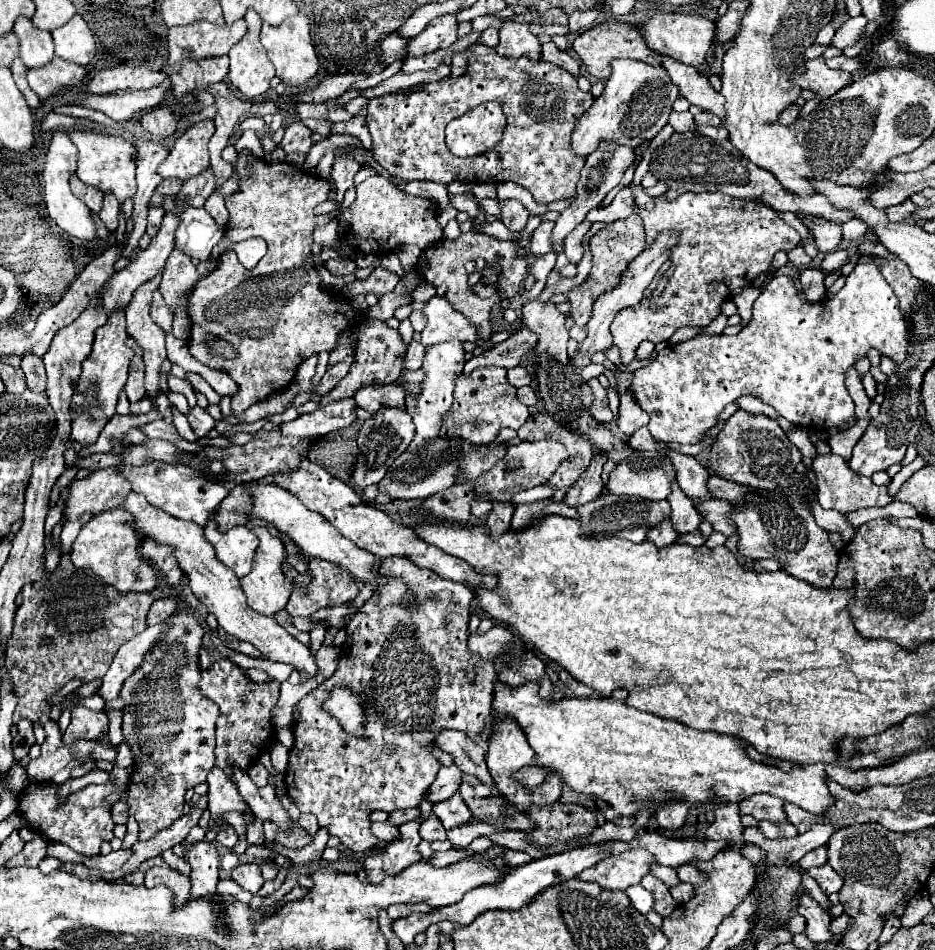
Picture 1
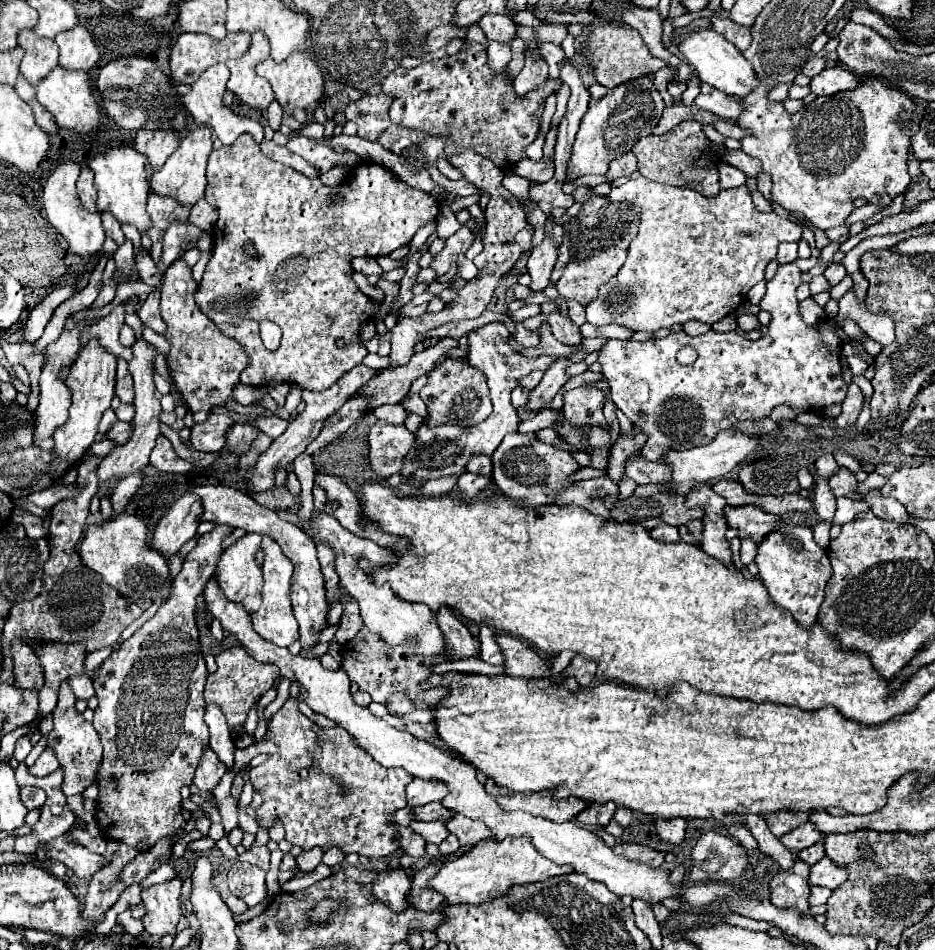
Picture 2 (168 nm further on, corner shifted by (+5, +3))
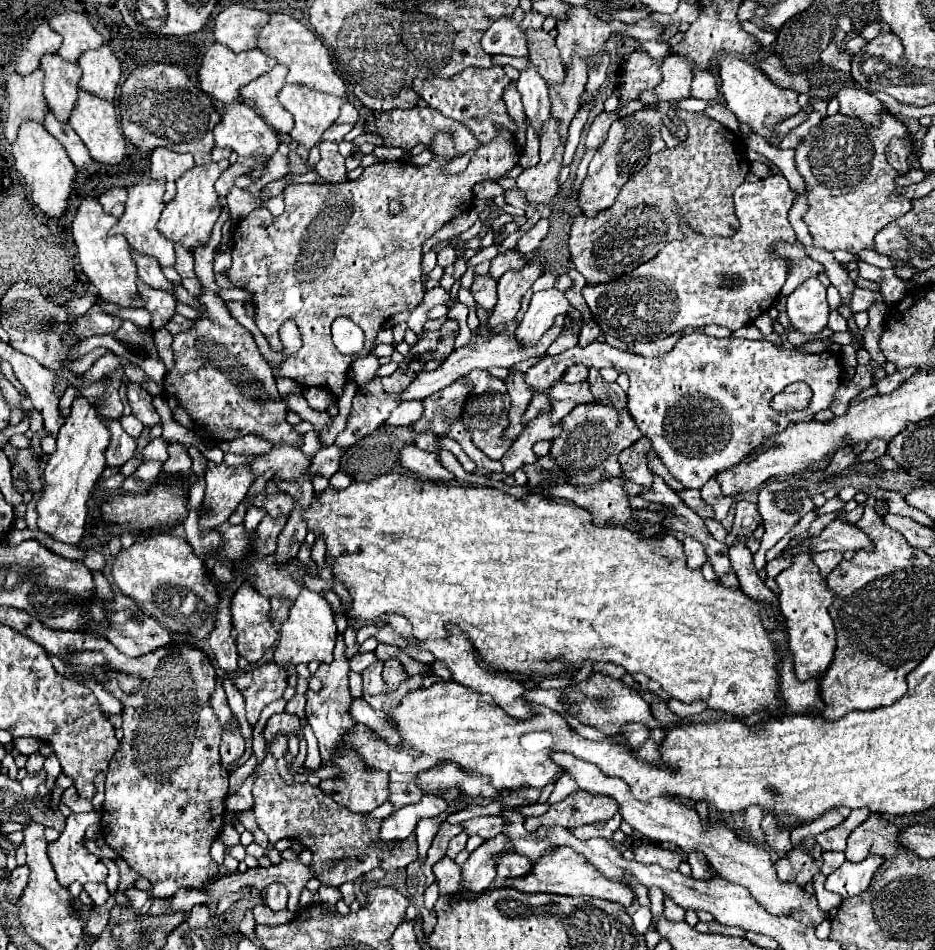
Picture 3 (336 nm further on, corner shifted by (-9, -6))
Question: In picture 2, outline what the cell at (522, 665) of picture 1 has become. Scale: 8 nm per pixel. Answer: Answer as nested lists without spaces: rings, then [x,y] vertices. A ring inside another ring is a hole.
[[[505,634],[495,636],[495,642],[505,656],[505,674],[523,678],[551,678],[549,664],[529,644]]]

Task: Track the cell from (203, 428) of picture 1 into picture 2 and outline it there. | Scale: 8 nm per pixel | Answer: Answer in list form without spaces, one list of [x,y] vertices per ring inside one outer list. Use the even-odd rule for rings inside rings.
[[[209,414],[205,422],[195,422],[191,428],[193,448],[199,452],[219,452],[229,426],[233,426],[233,418],[227,414]]]

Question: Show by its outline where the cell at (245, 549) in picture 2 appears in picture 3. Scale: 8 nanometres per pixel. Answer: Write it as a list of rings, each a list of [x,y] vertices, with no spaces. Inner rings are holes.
[[[245,581],[233,593],[231,617],[237,631],[237,653],[249,663],[259,663],[277,641],[277,631],[269,619],[269,599],[259,595],[251,581]]]

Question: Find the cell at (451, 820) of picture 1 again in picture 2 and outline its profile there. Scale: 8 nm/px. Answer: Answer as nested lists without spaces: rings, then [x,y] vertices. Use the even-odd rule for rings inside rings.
[[[453,814],[453,818],[449,818],[449,822],[445,824],[445,828],[459,838],[459,844],[473,846],[479,840],[491,838],[489,828],[485,828],[483,822],[477,822],[473,818],[465,818],[461,814]]]

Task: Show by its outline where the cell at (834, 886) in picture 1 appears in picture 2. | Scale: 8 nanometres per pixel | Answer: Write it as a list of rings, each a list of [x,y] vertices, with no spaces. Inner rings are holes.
[[[827,856],[821,858],[817,864],[811,866],[811,876],[809,876],[809,884],[813,886],[823,886],[823,888],[839,888],[845,882],[847,872],[841,870],[839,866],[835,866]]]

